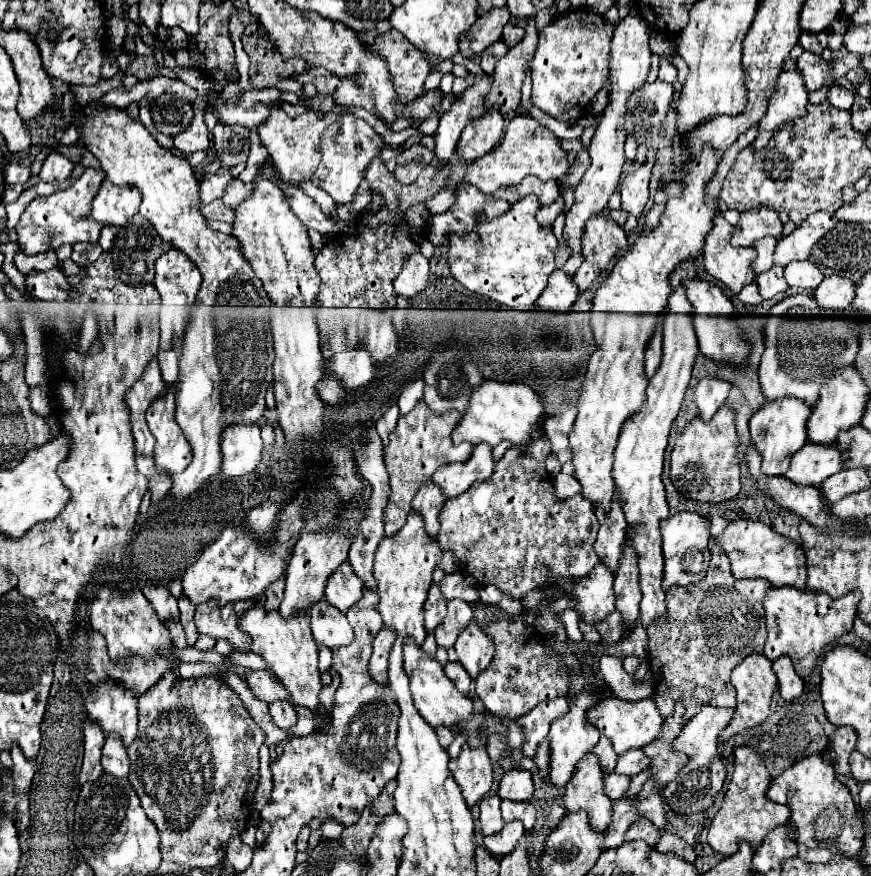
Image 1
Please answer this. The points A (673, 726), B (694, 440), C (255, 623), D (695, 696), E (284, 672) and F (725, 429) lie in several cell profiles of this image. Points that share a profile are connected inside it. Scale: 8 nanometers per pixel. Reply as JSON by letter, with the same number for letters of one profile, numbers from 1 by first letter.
{"A":1,"B":2,"C":3,"D":4,"E":3,"F":2}

